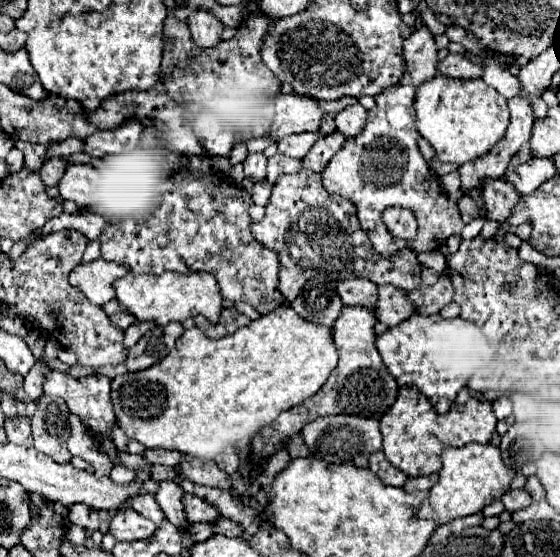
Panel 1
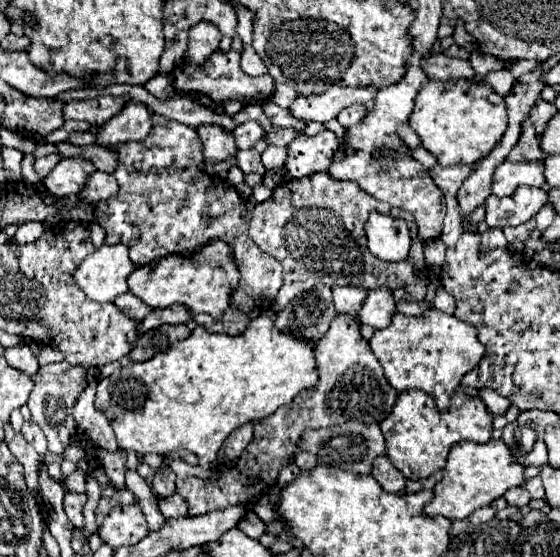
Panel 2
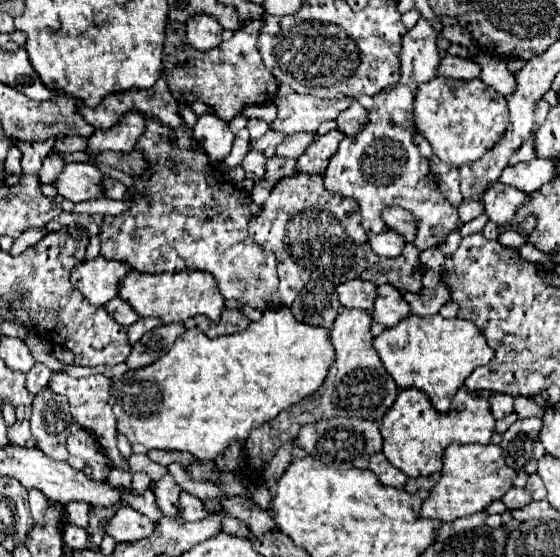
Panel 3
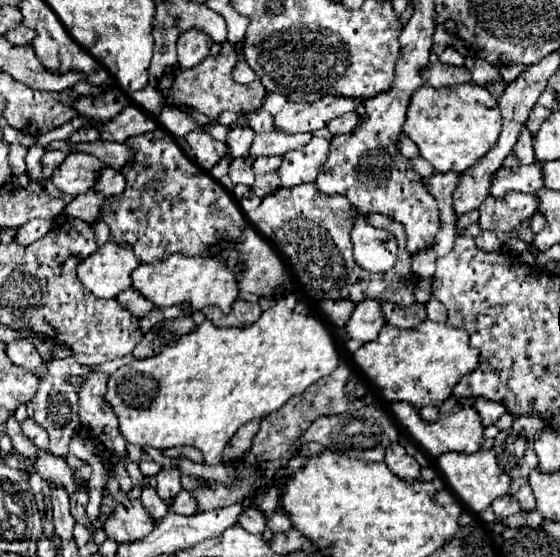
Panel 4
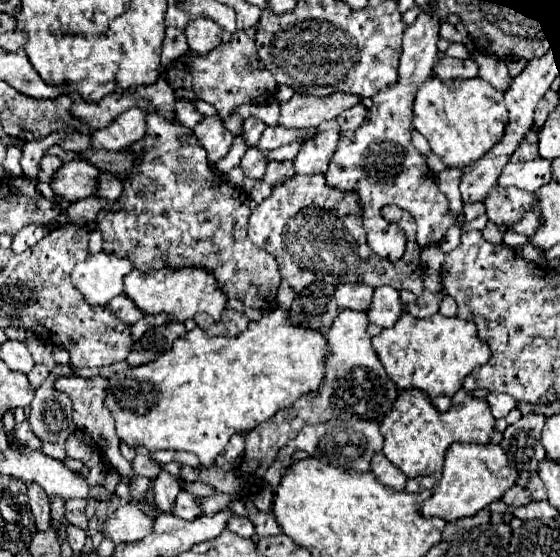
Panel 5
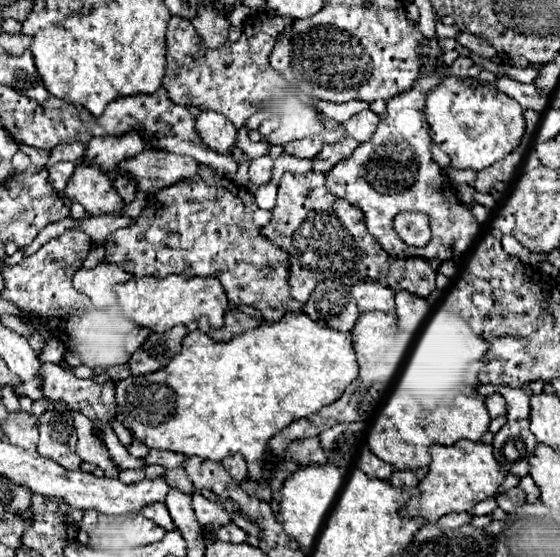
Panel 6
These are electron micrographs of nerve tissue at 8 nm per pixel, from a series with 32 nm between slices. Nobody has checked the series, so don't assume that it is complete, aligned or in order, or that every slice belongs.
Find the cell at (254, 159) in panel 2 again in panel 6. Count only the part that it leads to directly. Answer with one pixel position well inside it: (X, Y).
(260, 173)

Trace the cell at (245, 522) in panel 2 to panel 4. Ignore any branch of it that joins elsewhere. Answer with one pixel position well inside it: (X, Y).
(254, 523)

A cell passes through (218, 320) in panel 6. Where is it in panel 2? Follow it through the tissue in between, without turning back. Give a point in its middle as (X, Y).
(204, 283)

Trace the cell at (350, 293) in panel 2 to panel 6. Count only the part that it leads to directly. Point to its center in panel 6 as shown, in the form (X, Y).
(374, 297)

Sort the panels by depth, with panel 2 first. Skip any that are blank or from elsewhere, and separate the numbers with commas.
2, 4, 5, 3, 1, 6

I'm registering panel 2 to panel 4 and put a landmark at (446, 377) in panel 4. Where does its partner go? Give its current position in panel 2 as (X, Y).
(456, 368)

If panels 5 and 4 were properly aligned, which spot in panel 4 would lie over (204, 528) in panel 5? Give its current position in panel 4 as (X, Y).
(208, 525)

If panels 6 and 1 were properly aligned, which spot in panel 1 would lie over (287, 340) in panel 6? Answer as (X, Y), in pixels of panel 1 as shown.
(276, 335)

